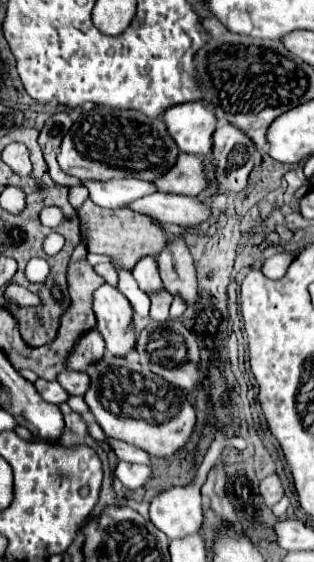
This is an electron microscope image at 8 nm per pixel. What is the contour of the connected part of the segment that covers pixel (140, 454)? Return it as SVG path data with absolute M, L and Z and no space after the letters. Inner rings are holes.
M107 437L105 439L107 441L107 445L113 449L113 453L121 459L121 461L131 461L131 463L145 463L145 465L149 465L149 455L145 453L145 451L141 451L141 449L137 449L137 447L133 447L133 445L127 445L127 443L123 443L123 441L115 441L115 439L111 439L111 437Z

